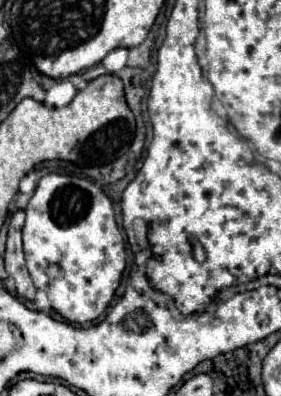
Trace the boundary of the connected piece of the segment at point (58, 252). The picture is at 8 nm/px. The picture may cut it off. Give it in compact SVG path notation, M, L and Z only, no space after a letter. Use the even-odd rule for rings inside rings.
M47 174L39 180L37 190L25 208L25 214L23 250L33 284L49 294L53 310L57 310L65 320L75 324L95 320L109 306L125 270L125 244L115 222L111 200L95 182L87 178Z

